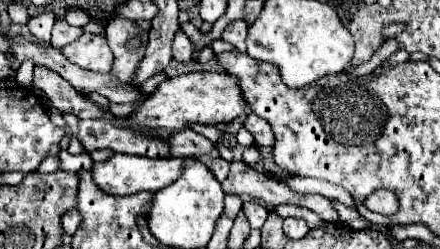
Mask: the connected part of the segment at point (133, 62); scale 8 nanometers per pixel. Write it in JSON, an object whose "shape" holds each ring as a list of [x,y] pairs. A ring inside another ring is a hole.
{"shape":[[[116,17],[106,27],[106,39],[114,53],[112,73],[122,83],[130,83],[136,65],[142,61],[148,47],[148,31],[140,29],[134,21]]]}

